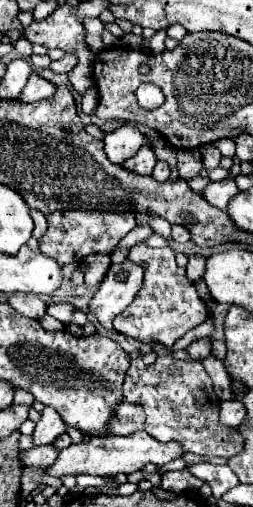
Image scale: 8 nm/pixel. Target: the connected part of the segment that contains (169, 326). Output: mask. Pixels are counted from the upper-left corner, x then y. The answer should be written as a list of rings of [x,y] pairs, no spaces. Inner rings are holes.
[[[138,242],[136,246],[130,248],[128,260],[144,268],[144,280],[134,302],[114,318],[114,328],[120,334],[130,336],[138,342],[160,342],[171,348],[178,338],[206,320],[208,307],[198,296],[194,284],[188,280],[186,268],[180,268],[176,264],[174,252],[168,246],[150,248],[144,242]],[[174,304],[178,304],[178,308],[174,308]],[[142,318],[152,318],[152,320],[146,320],[146,326],[142,328]]]

